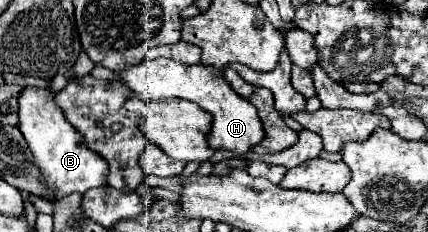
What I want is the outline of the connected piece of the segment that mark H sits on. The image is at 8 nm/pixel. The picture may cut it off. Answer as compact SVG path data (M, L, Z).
M144 59L142 63L132 65L128 67L128 71L120 71L118 75L146 103L152 99L180 97L208 111L212 115L212 129L206 141L214 151L230 151L234 153L234 159L246 161L246 153L250 153L264 139L264 129L258 119L256 107L236 95L224 81L224 77L216 75L216 71L212 71L210 67L186 65L174 59Z

